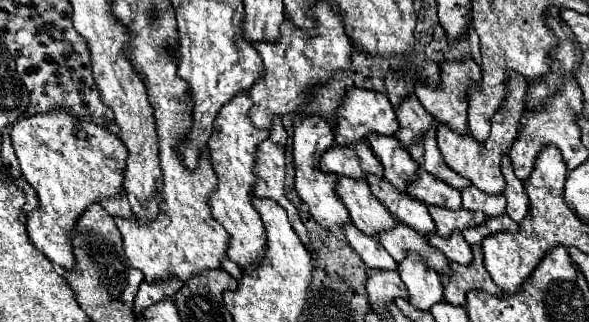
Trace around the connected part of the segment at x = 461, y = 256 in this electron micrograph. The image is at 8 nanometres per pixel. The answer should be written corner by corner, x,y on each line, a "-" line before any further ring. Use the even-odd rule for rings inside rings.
456,231
456,235
450,235
448,239
440,237
438,233
432,233
428,235
428,241
440,249
450,261
456,261
460,265
466,265
472,261
472,251
470,251
470,245
466,243
466,239
462,237
460,231

